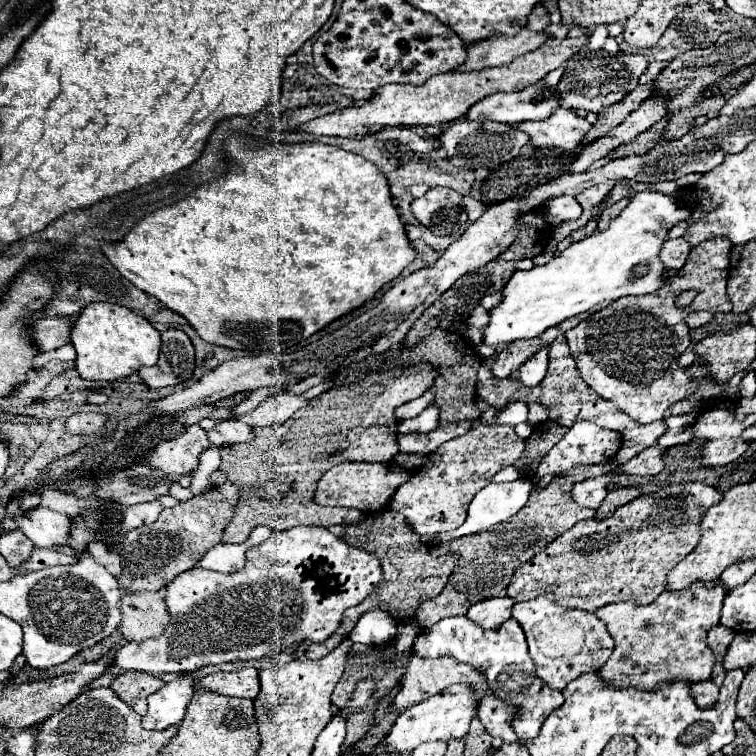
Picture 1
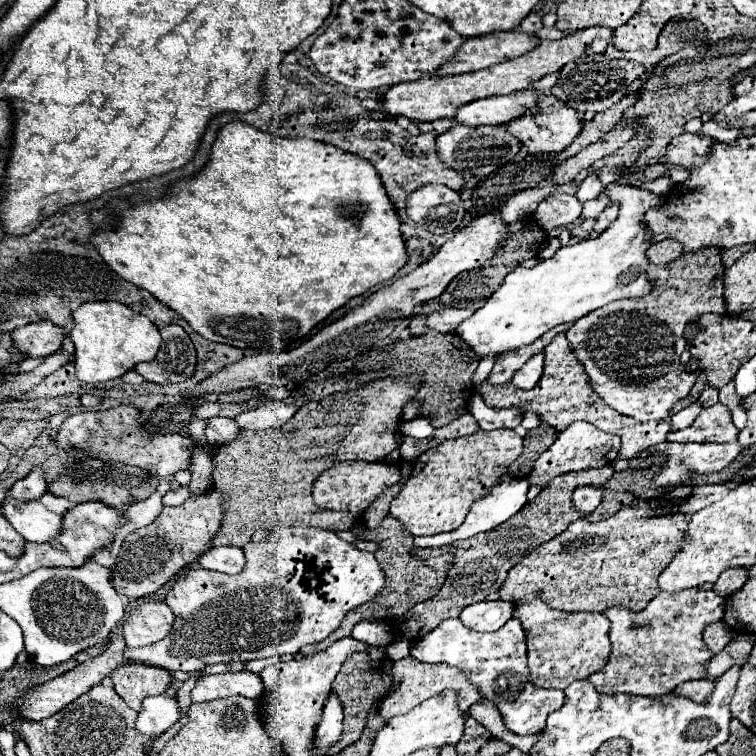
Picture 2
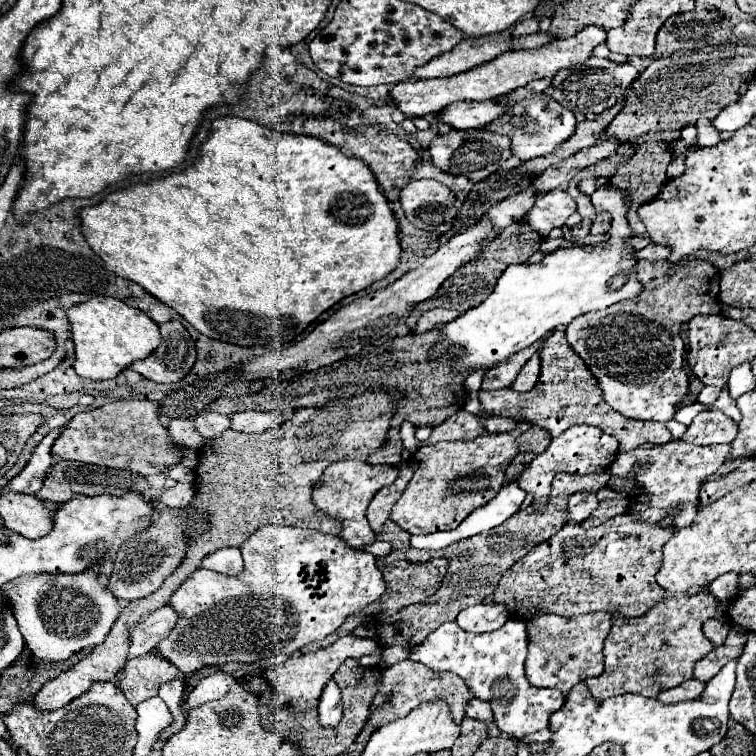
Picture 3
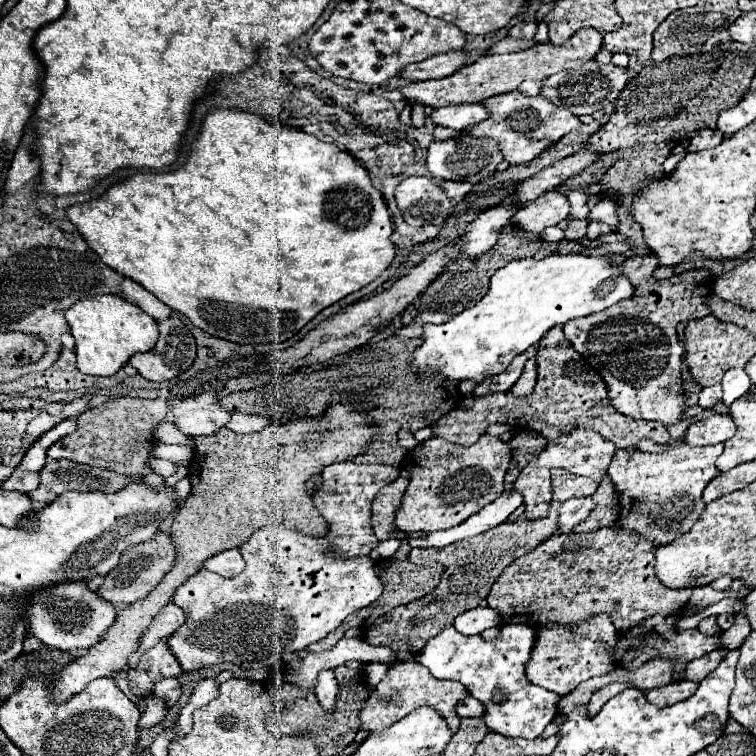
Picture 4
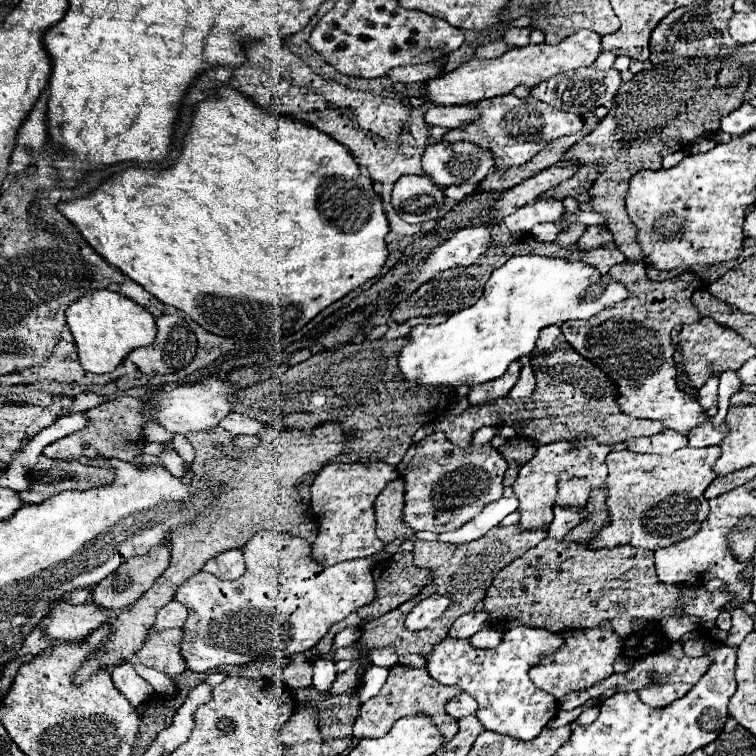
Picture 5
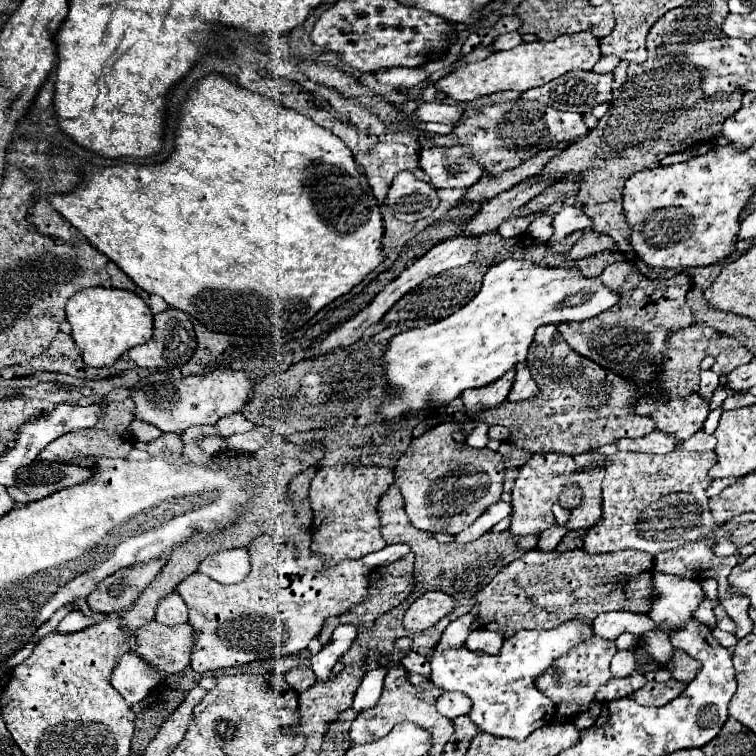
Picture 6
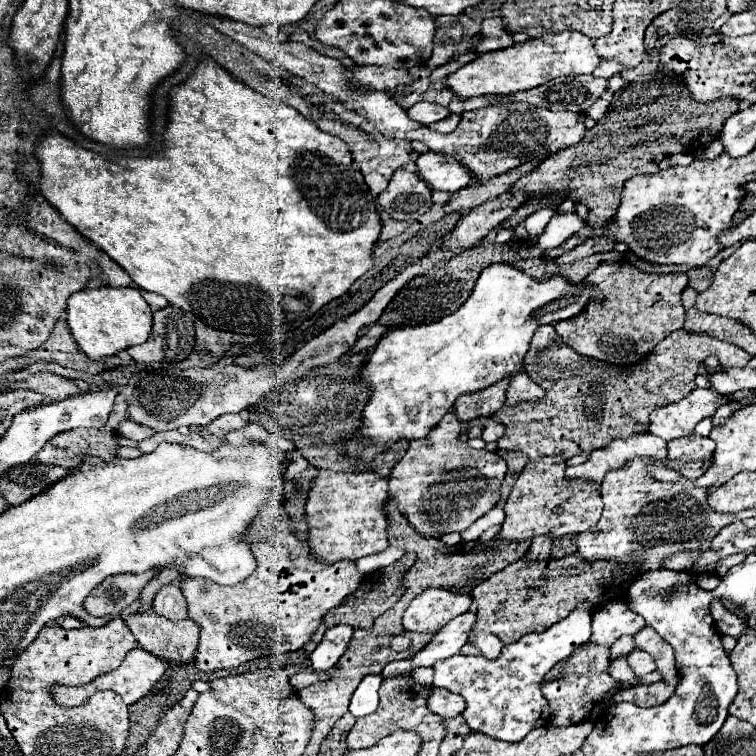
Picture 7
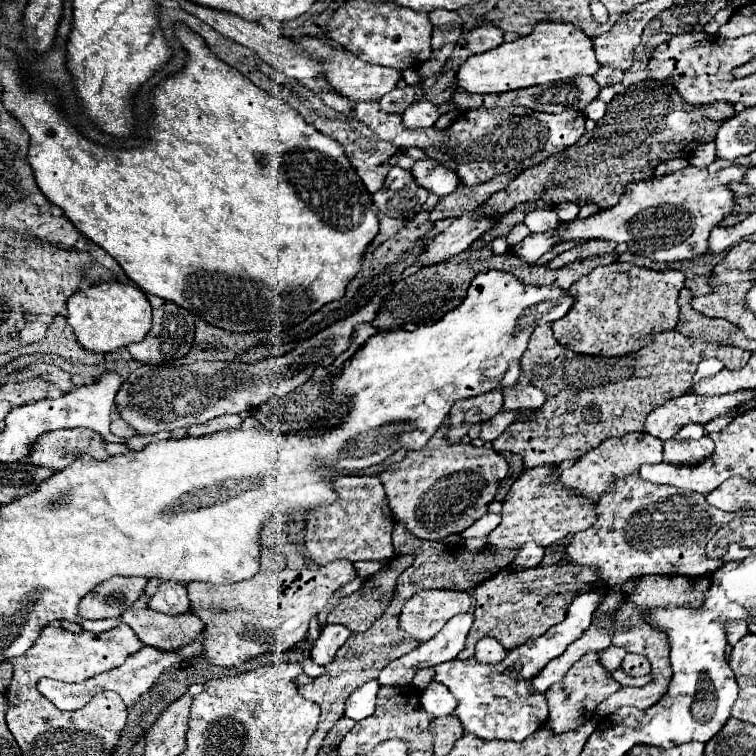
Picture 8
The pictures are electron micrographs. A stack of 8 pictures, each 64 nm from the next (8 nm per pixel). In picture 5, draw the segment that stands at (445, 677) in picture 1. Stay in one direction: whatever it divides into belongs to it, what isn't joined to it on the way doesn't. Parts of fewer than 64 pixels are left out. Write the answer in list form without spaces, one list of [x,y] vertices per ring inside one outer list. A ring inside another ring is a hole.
[[[392,666],[386,684],[382,686],[380,694],[370,698],[368,702],[364,702],[360,706],[360,714],[354,722],[354,738],[362,740],[362,738],[380,738],[384,734],[390,732],[392,724],[402,718],[402,716],[410,716],[410,714],[424,714],[432,720],[432,724],[436,724],[436,728],[440,728],[440,734],[446,738],[446,742],[456,734],[458,724],[454,718],[450,718],[444,712],[444,704],[446,700],[450,700],[452,696],[460,694],[458,688],[452,686],[442,686],[440,682],[436,682],[434,678],[428,676],[426,670],[418,670],[418,668],[408,668],[408,666]]]

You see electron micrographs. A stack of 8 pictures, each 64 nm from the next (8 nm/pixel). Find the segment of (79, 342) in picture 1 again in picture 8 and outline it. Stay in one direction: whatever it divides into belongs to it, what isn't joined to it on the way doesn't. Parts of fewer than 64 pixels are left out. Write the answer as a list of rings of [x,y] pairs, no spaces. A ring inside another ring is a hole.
[[[108,280],[98,282],[88,290],[78,290],[76,294],[72,294],[68,298],[66,320],[72,326],[78,342],[86,350],[114,352],[116,348],[128,346],[130,342],[140,342],[148,334],[152,320],[152,306],[138,286]]]

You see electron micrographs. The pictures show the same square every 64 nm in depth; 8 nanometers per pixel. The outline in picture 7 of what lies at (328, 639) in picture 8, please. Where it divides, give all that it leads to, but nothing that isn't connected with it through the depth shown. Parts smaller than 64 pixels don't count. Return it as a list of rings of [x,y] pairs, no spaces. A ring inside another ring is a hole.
[[[346,624],[328,628],[324,638],[320,640],[320,644],[310,654],[310,666],[314,670],[318,670],[318,672],[330,670],[338,662],[342,652],[346,650],[346,646],[348,646],[348,642],[352,638],[352,632],[354,630],[350,626],[346,626]]]

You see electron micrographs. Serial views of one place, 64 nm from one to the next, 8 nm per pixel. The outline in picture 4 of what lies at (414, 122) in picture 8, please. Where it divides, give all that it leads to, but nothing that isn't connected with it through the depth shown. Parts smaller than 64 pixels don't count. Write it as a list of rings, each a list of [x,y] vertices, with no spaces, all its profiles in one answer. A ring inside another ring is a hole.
[[[460,104],[460,106],[446,106],[432,110],[430,118],[436,126],[446,126],[456,132],[474,126],[488,118],[488,110],[482,104]]]

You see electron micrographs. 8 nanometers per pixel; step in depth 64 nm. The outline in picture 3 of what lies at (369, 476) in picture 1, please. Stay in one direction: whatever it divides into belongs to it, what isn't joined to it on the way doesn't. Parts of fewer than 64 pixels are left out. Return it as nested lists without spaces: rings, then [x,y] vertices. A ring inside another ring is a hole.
[[[356,460],[336,462],[324,470],[324,474],[320,478],[320,486],[314,488],[314,492],[312,492],[312,500],[320,510],[324,510],[324,514],[332,516],[334,520],[338,520],[342,524],[342,532],[338,536],[350,548],[363,550],[366,545],[375,542],[375,533],[366,518],[366,508],[368,508],[370,500],[374,498],[374,494],[380,488],[392,484],[396,478],[398,478],[398,468],[394,468],[394,466],[372,466],[368,462],[356,462]]]

